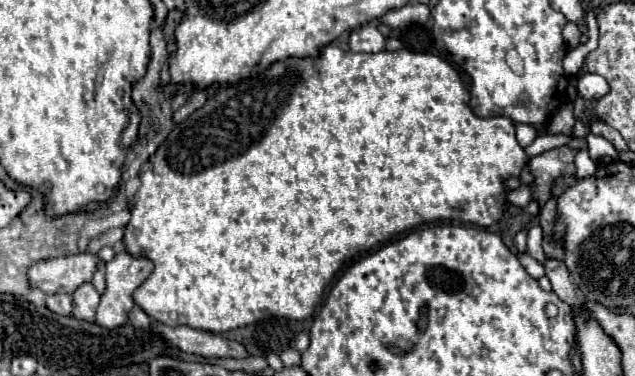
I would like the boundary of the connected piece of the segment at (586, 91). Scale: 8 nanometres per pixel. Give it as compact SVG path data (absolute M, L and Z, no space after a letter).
M584 74L578 78L578 94L588 102L602 98L606 90L610 90L608 82L598 74Z

